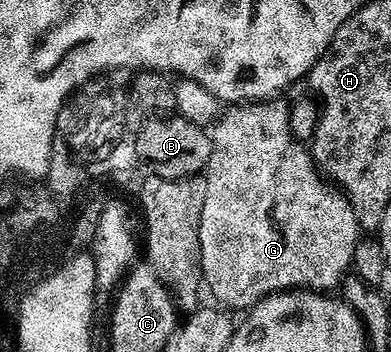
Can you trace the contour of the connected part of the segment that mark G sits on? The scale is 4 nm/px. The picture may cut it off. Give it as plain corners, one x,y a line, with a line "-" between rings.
269,100
267,102
249,102
247,104
232,104
228,110
215,119
210,130
212,151
206,169
203,171
204,199
202,200
202,216
198,228
200,241
200,273
208,270
208,266
216,266
216,286
206,288
217,303
226,308
229,302
236,302
232,308
236,312
244,312
277,292
286,290
315,290
317,292
332,292
344,281
352,266
352,257
357,242
362,238
362,223
356,217
356,210
348,203
347,198
333,183
327,181
316,168
309,147
303,141
297,141
288,126
289,103
284,100

